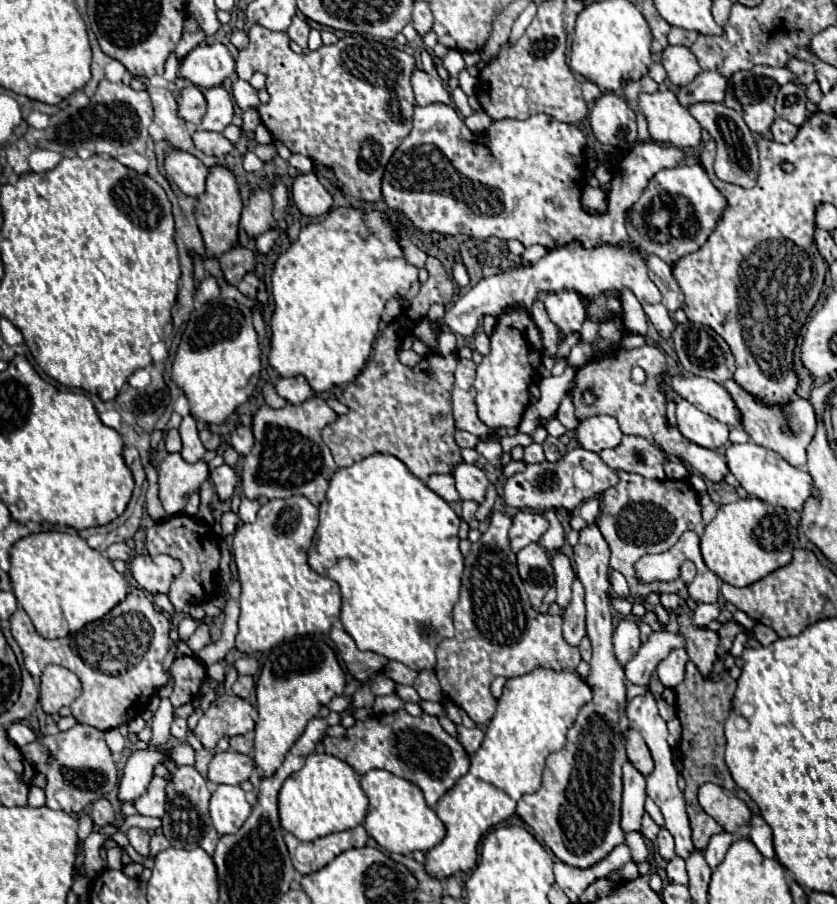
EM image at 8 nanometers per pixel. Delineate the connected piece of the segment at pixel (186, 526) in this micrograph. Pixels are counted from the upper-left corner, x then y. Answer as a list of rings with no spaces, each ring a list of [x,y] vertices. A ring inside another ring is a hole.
[[[187,514],[171,516],[147,530],[147,550],[151,556],[167,554],[167,556],[181,560],[181,572],[173,578],[173,584],[167,594],[175,612],[181,612],[185,604],[199,604],[199,602],[209,600],[215,594],[215,590],[217,590],[215,574],[219,570],[221,554],[215,544],[215,536],[211,534],[207,524],[195,520]]]

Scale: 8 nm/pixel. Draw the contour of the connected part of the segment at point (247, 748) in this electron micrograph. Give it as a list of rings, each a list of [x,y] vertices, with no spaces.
[[[245,736],[229,738],[229,746],[231,746],[231,750],[241,752],[241,754],[251,754],[251,750],[253,750],[253,742],[249,738],[245,738]]]

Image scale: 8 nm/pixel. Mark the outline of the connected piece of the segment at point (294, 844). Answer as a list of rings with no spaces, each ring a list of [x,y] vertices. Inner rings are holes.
[[[355,826],[351,830],[335,832],[313,842],[297,840],[293,834],[285,834],[283,840],[287,844],[295,870],[301,874],[311,874],[327,866],[337,854],[351,848],[363,848],[367,842],[367,832],[363,826]]]

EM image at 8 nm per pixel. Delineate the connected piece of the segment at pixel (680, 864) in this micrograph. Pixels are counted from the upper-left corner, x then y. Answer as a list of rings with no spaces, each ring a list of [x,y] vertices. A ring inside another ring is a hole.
[[[675,856],[673,860],[669,860],[669,864],[667,864],[665,870],[667,870],[667,880],[669,882],[673,882],[673,884],[685,884],[687,886],[689,878],[687,878],[685,862],[679,856]]]

